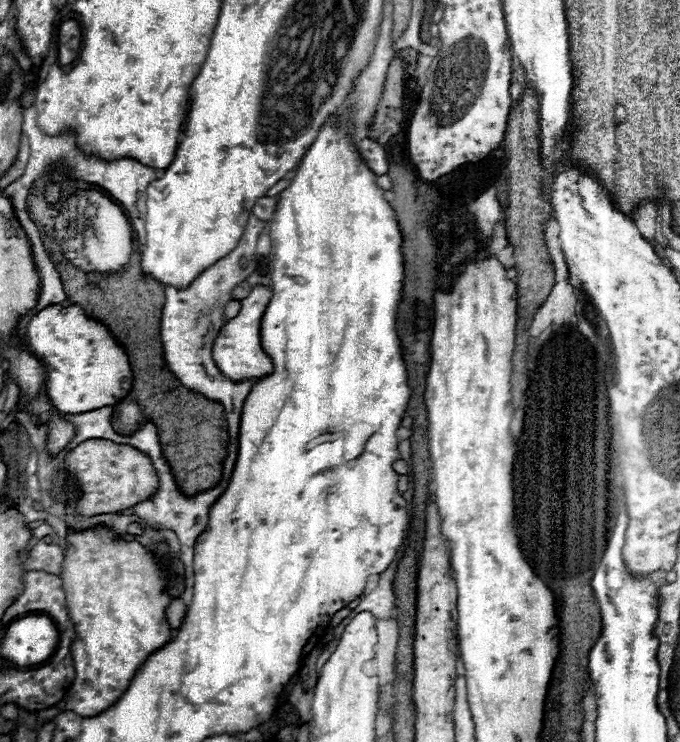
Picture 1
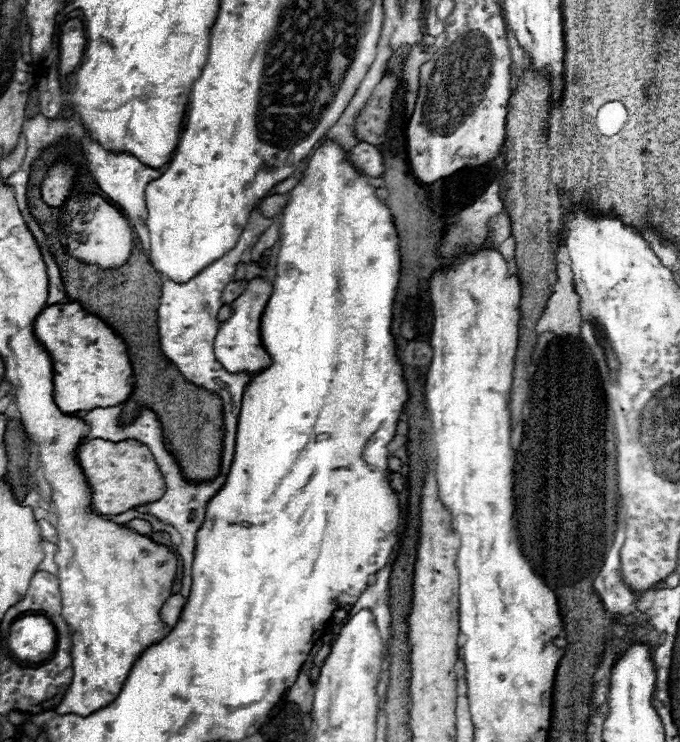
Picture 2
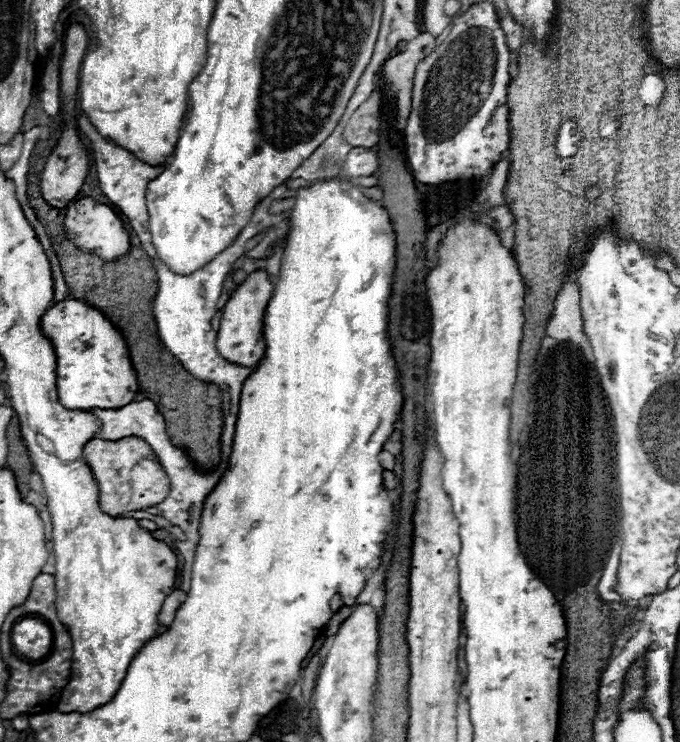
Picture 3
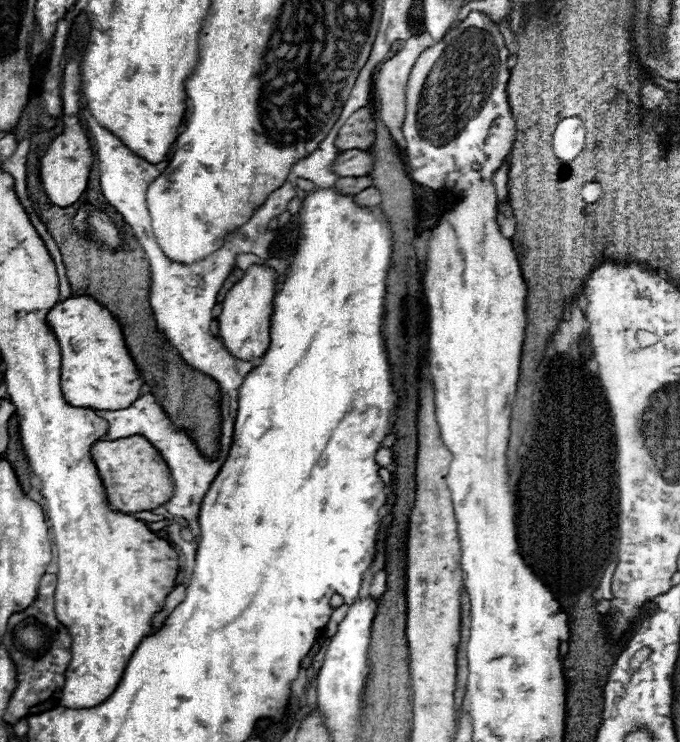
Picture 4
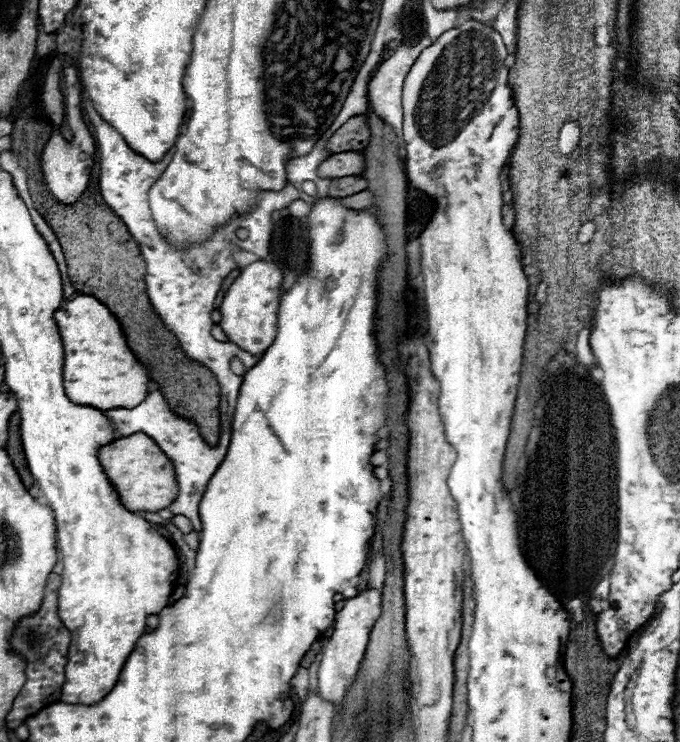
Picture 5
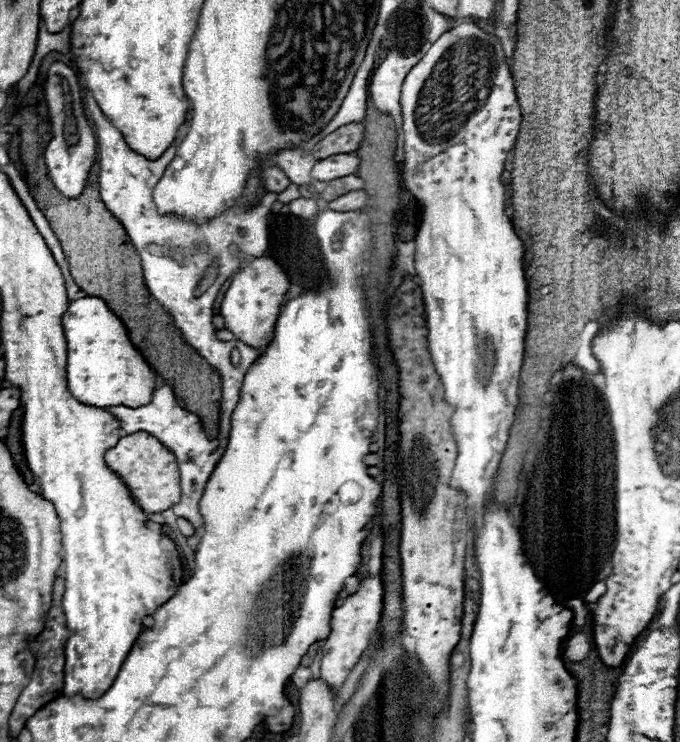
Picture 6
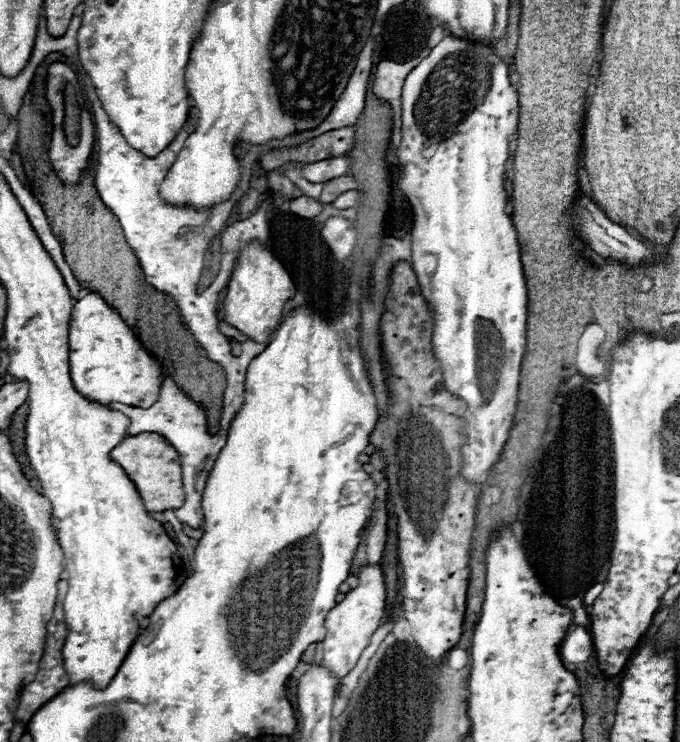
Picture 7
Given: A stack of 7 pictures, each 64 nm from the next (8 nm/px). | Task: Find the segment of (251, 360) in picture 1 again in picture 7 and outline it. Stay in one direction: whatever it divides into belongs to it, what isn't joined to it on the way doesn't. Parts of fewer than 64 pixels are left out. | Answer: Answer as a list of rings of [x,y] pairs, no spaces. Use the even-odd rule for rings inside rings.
[[[254,242],[242,252],[230,276],[226,298],[222,302],[224,320],[242,334],[246,334],[250,340],[266,342],[268,336],[276,330],[284,314],[284,304],[288,302],[288,298],[294,296],[294,290],[294,282],[286,268],[280,264],[280,260],[276,260],[270,250]]]

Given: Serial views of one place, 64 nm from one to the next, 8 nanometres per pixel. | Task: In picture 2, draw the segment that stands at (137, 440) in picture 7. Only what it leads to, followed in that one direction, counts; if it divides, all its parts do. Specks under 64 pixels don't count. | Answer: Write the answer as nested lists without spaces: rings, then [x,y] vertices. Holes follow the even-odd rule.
[[[89,440],[78,447],[76,460],[92,490],[92,510],[98,514],[122,514],[136,506],[154,502],[164,494],[166,484],[152,452],[136,440]]]

